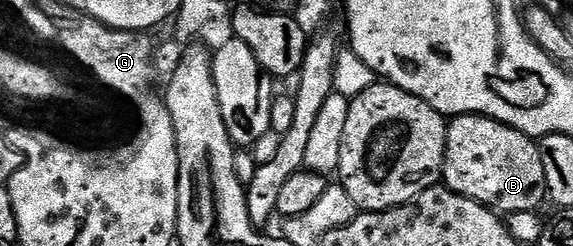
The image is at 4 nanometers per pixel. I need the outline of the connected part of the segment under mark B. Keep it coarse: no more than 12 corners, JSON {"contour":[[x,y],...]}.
{"contour":[[488,116],[446,129],[445,187],[499,213],[547,199],[531,137]]}

